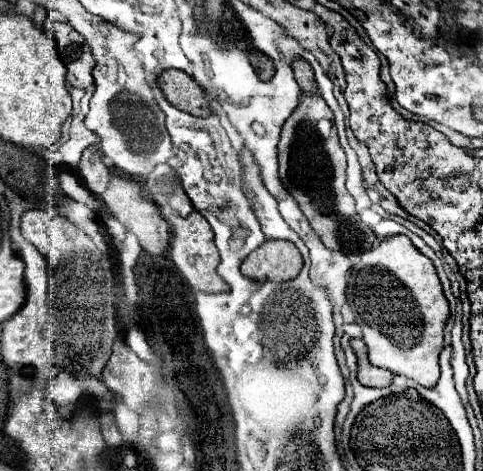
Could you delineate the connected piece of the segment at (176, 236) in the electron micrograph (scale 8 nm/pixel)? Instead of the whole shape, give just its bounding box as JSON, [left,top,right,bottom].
[167,211,229,293]

